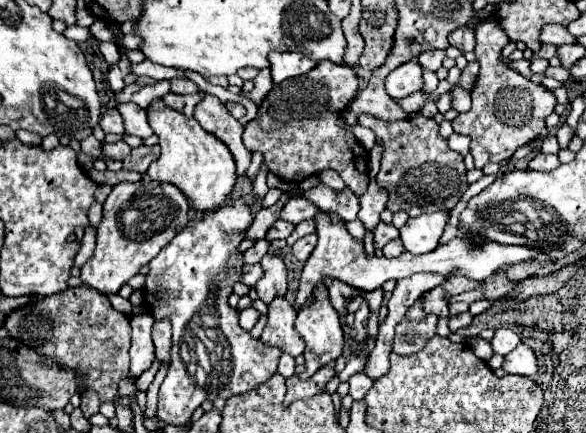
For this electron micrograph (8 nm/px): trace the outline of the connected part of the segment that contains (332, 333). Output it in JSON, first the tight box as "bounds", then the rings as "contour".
{"bounds":[294,283,344,379],"contour":[[[320,283],[314,291],[312,303],[304,305],[298,311],[296,323],[294,323],[296,331],[304,337],[306,341],[306,351],[304,351],[304,359],[306,359],[306,371],[300,373],[300,379],[308,379],[312,377],[312,373],[316,373],[320,367],[324,367],[328,361],[334,361],[342,355],[342,347],[344,347],[344,337],[342,337],[342,325],[340,325],[340,317],[336,313],[336,309],[330,303],[328,297],[328,289],[324,283]]]}

